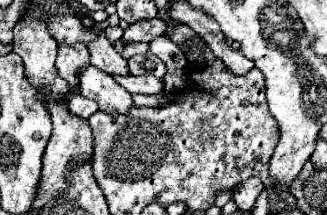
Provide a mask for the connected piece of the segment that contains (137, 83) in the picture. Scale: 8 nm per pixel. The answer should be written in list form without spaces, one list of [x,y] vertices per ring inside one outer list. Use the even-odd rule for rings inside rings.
[[[127,75],[127,77],[115,77],[121,87],[125,87],[129,93],[143,93],[143,95],[157,95],[163,93],[163,79],[155,79],[153,75]]]

